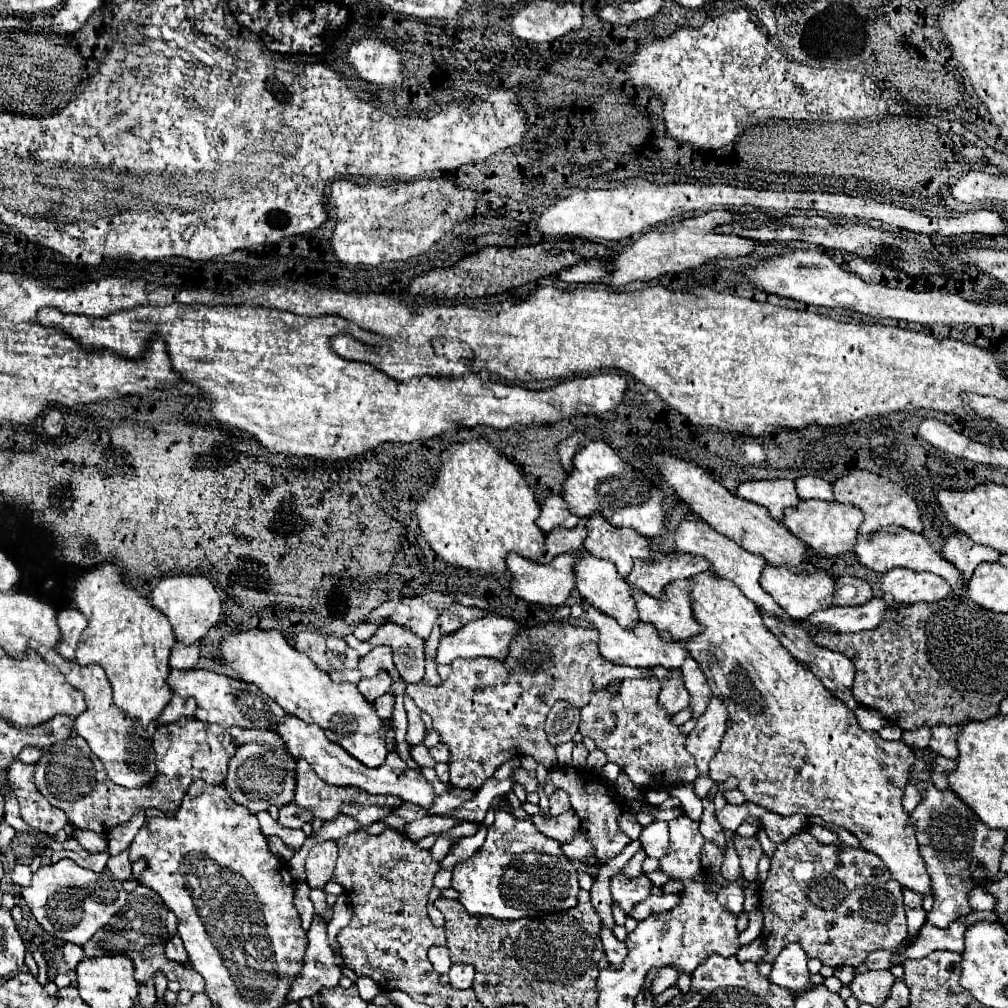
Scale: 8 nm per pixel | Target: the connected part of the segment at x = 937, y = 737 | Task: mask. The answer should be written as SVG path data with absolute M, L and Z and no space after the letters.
M937 725L931 729L931 741L929 741L929 749L943 755L943 757L949 757L949 759L955 759L957 757L957 733L959 733L959 727L957 725Z

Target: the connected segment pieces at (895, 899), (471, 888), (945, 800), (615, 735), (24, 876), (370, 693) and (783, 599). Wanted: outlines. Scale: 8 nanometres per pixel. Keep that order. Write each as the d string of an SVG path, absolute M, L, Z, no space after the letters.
M807 831L777 845L769 875L759 889L759 909L765 917L761 939L767 947L767 953L759 963L771 963L787 943L799 943L809 957L819 959L823 965L859 967L871 951L897 947L907 937L903 887L901 883L895 883L885 863L877 855L843 841L823 845Z
M501 801L495 811L495 823L487 829L487 839L481 849L453 869L451 887L459 893L459 903L471 915L491 915L495 919L523 919L555 911L565 911L577 905L577 869L567 857L563 857L559 843L539 833L531 821L521 821L513 815L511 803Z
M917 757L917 763L911 769L911 781L921 781L919 787L923 789L923 801L911 813L911 823L917 827L921 857L925 859L935 887L935 905L927 913L927 921L945 929L955 919L963 921L963 917L971 911L967 903L967 893L975 887L975 881L969 873L971 863L983 863L987 867L987 875L991 875L991 879L997 877L1007 831L995 831L983 825L981 819L971 809L967 809L959 797L953 795L953 791L937 791L929 779L927 761L921 757Z
M649 673L649 677L641 679L623 679L615 693L607 687L595 689L591 691L589 703L581 707L579 733L591 737L597 749L603 751L609 761L617 763L639 791L669 791L669 787L677 783L693 783L699 775L695 759L685 749L687 735L671 723L673 715L661 707L659 691L661 681Z
M19 865L19 867L13 869L11 879L13 879L15 885L19 885L19 887L27 887L27 883L31 883L31 869Z
M381 669L375 677L363 677L363 679L359 681L357 689L361 691L361 695L363 695L367 701L371 701L371 703L373 703L377 697L381 697L381 695L389 693L391 683L393 683L391 675L389 675L387 671L383 671L383 669Z
M767 565L759 583L779 603L779 607L783 607L793 619L807 619L819 609L833 607L833 595L835 595L837 581L825 569L815 569L807 573L807 571L791 571L787 565L781 565L781 567Z

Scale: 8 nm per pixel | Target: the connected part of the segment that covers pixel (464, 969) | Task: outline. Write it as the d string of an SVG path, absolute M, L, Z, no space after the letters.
M465 963L453 965L449 969L449 985L455 989L469 989L473 983L473 975L475 971L471 965L465 965Z

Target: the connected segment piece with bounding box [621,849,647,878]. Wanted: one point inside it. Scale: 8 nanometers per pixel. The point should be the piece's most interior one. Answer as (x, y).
(633, 868)

